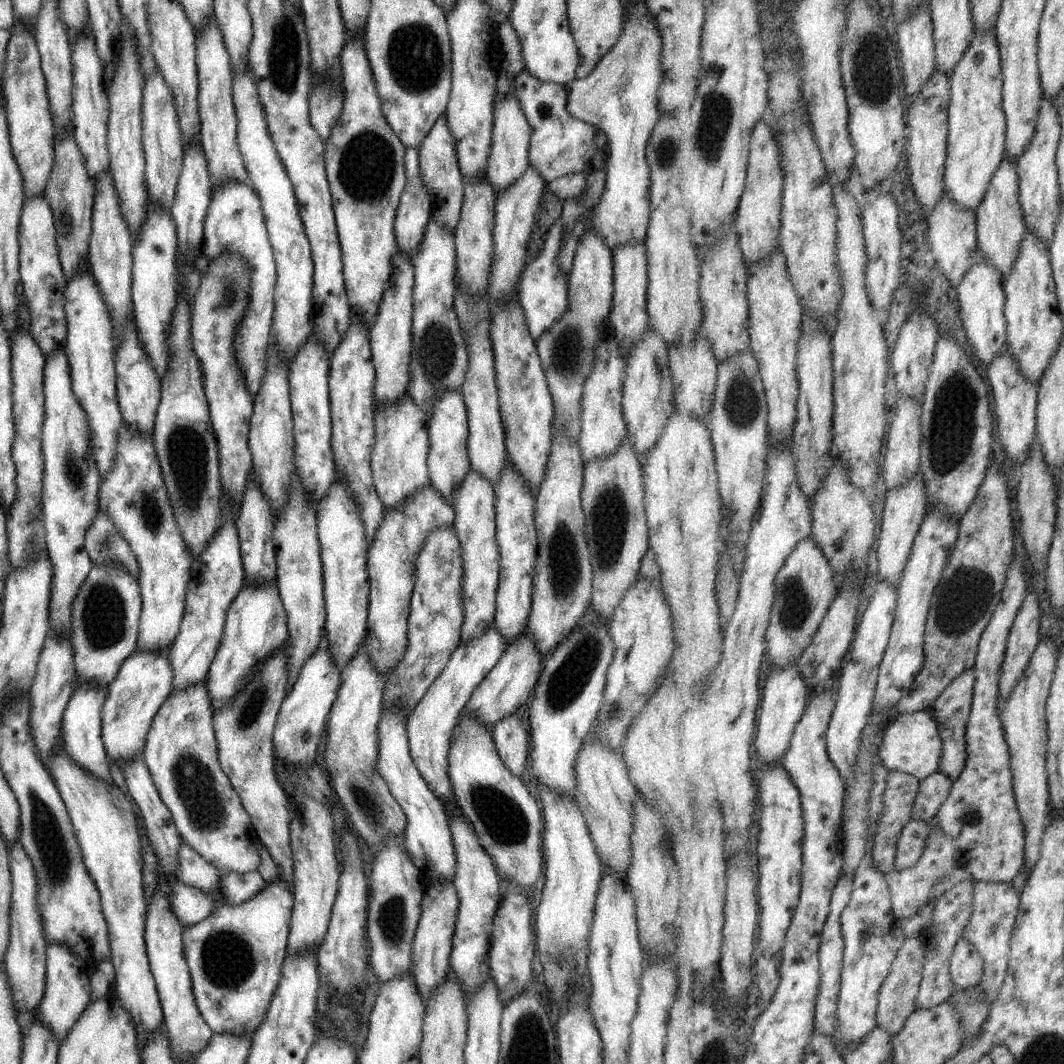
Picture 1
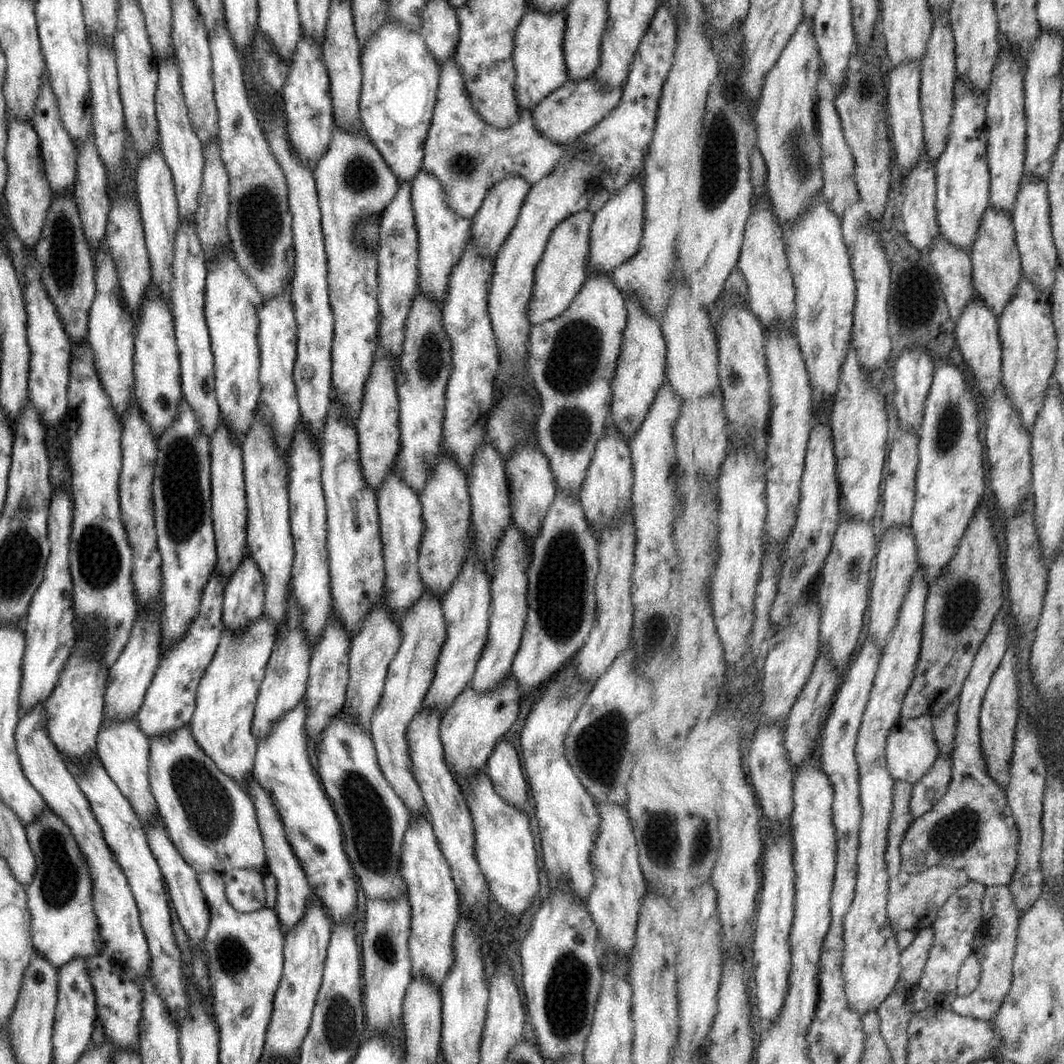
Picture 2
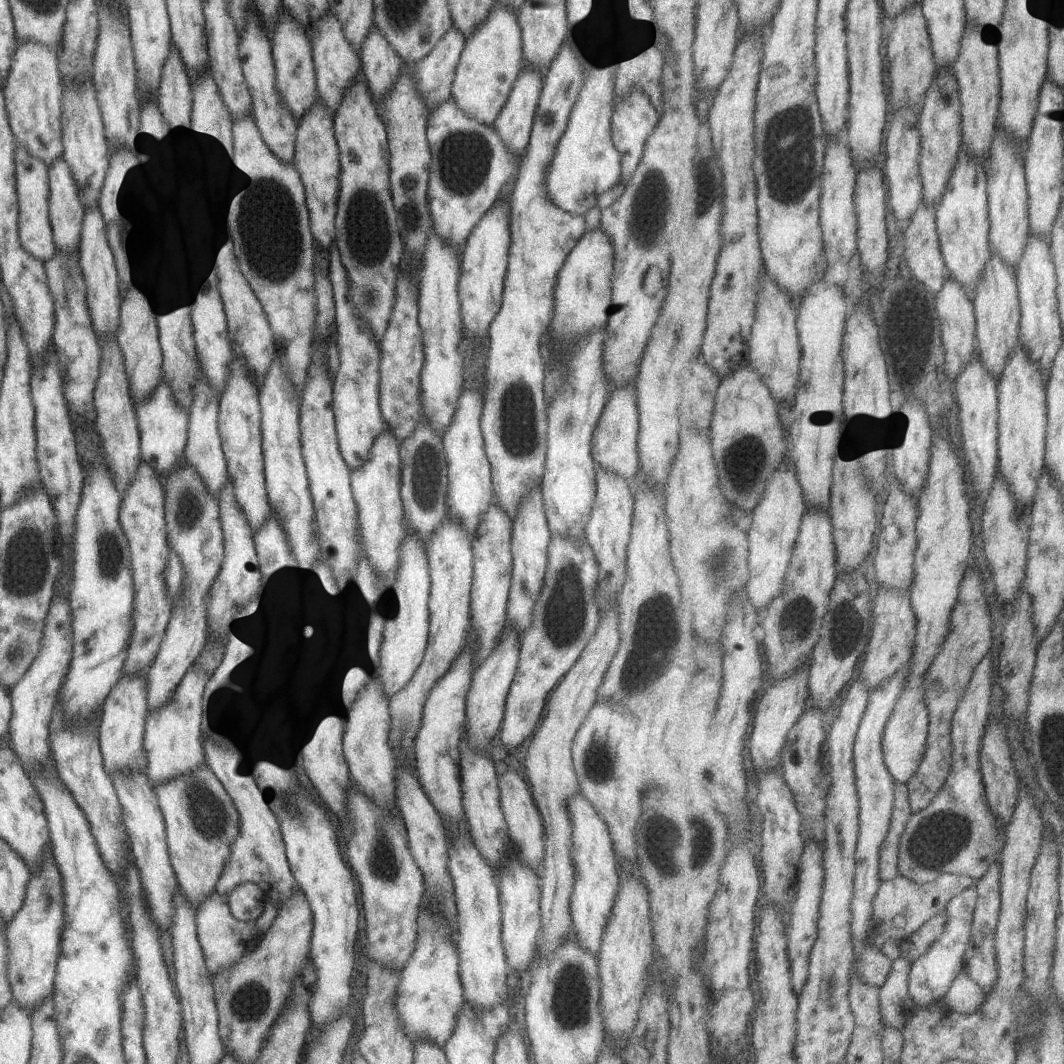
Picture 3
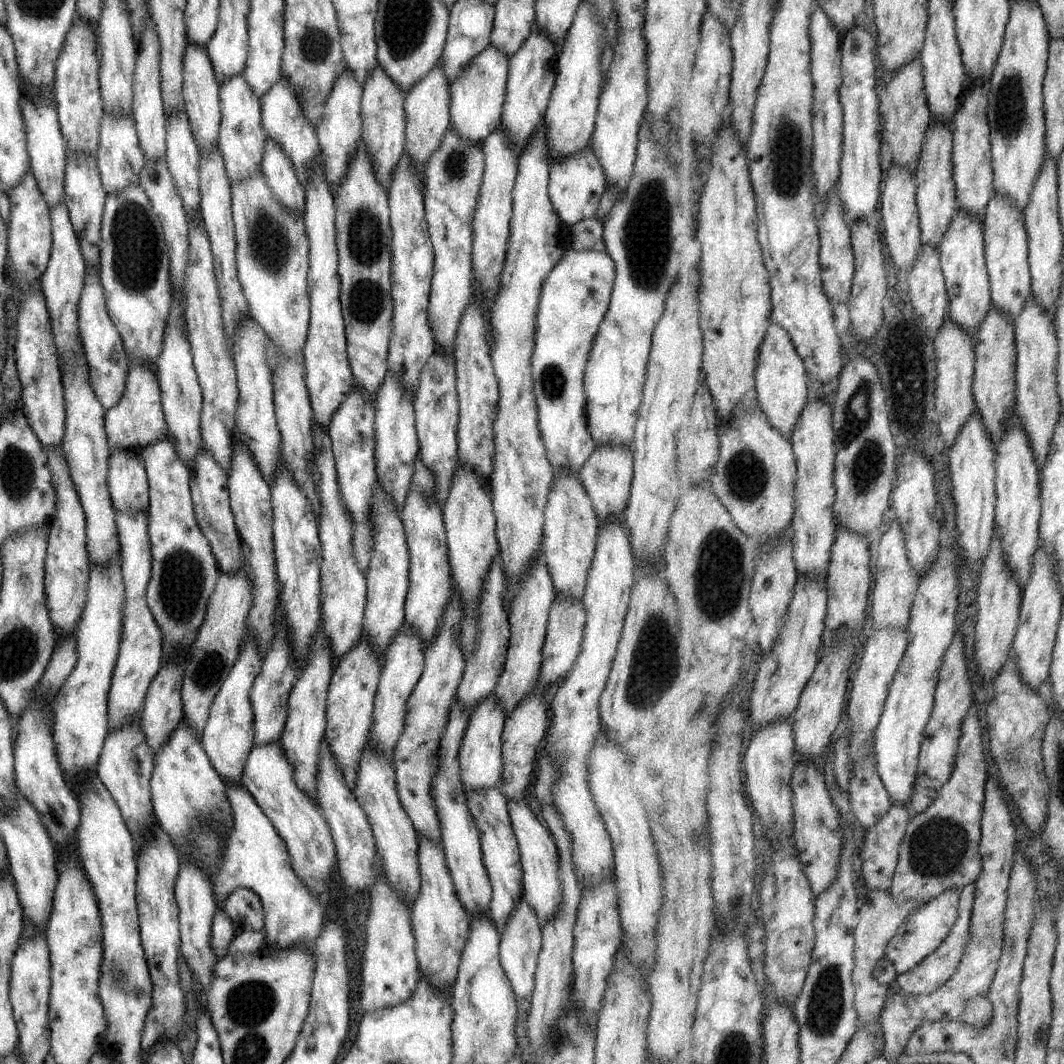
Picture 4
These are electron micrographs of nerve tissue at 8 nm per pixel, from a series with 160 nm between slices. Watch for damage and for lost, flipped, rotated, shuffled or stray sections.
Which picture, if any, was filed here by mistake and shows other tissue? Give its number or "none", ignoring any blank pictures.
none

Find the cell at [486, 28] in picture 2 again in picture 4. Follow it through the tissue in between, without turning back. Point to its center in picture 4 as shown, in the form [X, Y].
[476, 98]

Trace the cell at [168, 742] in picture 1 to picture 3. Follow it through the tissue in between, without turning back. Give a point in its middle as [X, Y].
[200, 820]

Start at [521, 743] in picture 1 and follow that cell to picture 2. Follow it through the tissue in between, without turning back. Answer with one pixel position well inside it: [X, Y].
[504, 768]

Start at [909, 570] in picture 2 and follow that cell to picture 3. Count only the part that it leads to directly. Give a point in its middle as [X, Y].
[893, 643]

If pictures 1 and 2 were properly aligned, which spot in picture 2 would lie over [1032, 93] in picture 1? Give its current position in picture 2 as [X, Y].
[1024, 101]

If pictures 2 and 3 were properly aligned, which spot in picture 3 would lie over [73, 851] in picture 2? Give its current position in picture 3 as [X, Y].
[64, 855]

